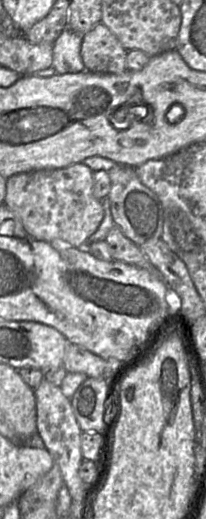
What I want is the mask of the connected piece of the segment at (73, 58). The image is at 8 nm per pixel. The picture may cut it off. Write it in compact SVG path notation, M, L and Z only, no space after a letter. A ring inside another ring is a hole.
M67 27L55 40L51 66L57 74L79 73L86 70L81 58L82 36Z

